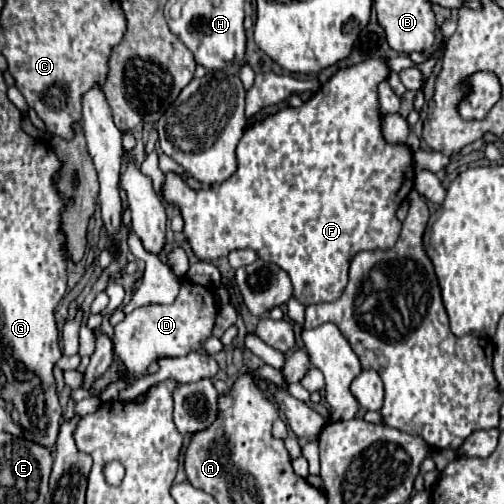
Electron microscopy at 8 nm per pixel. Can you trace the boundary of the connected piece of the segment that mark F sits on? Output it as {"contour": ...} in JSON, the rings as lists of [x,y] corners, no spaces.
{"contour":[[[368,59],[356,67],[346,67],[322,85],[302,107],[286,107],[246,129],[236,147],[238,169],[220,185],[210,189],[190,189],[174,173],[164,173],[162,195],[180,209],[184,235],[196,257],[214,261],[228,257],[234,249],[254,249],[260,259],[282,267],[294,285],[294,297],[304,305],[334,301],[348,283],[348,269],[360,251],[388,251],[400,235],[396,219],[398,205],[414,185],[412,151],[406,145],[390,145],[380,133],[380,109],[376,85],[388,77],[382,59]]]}

